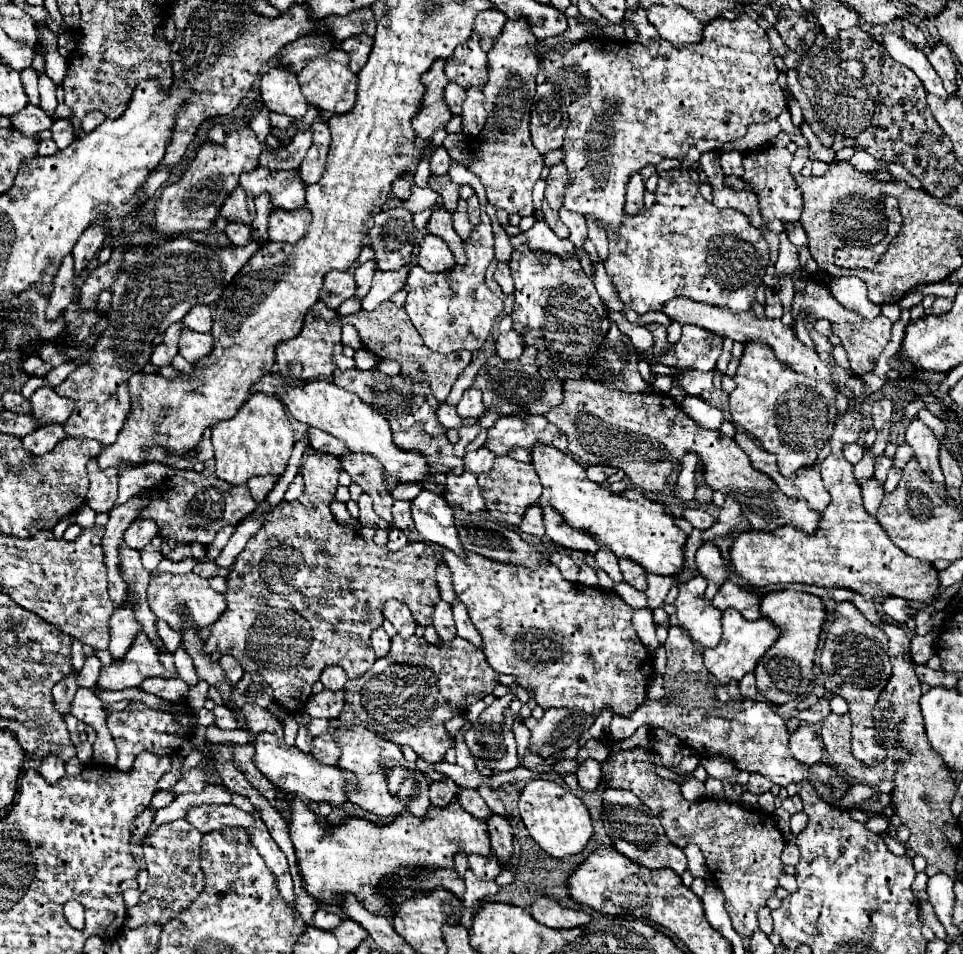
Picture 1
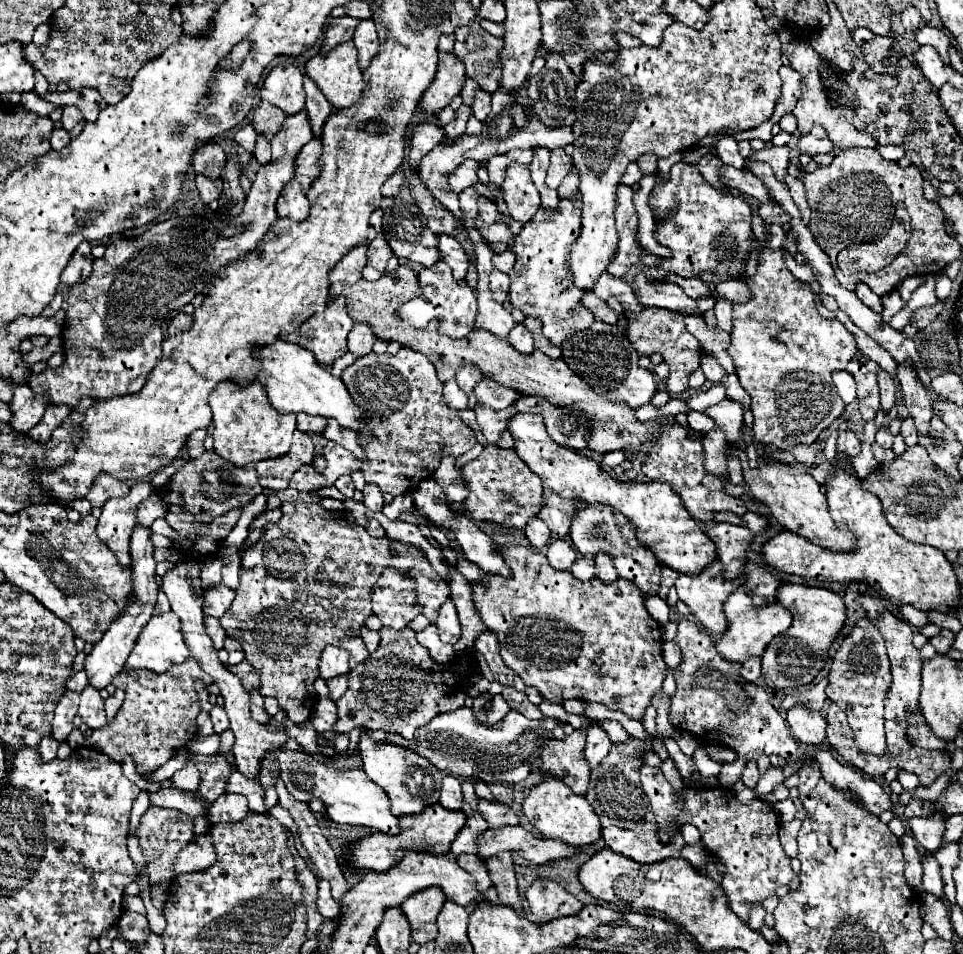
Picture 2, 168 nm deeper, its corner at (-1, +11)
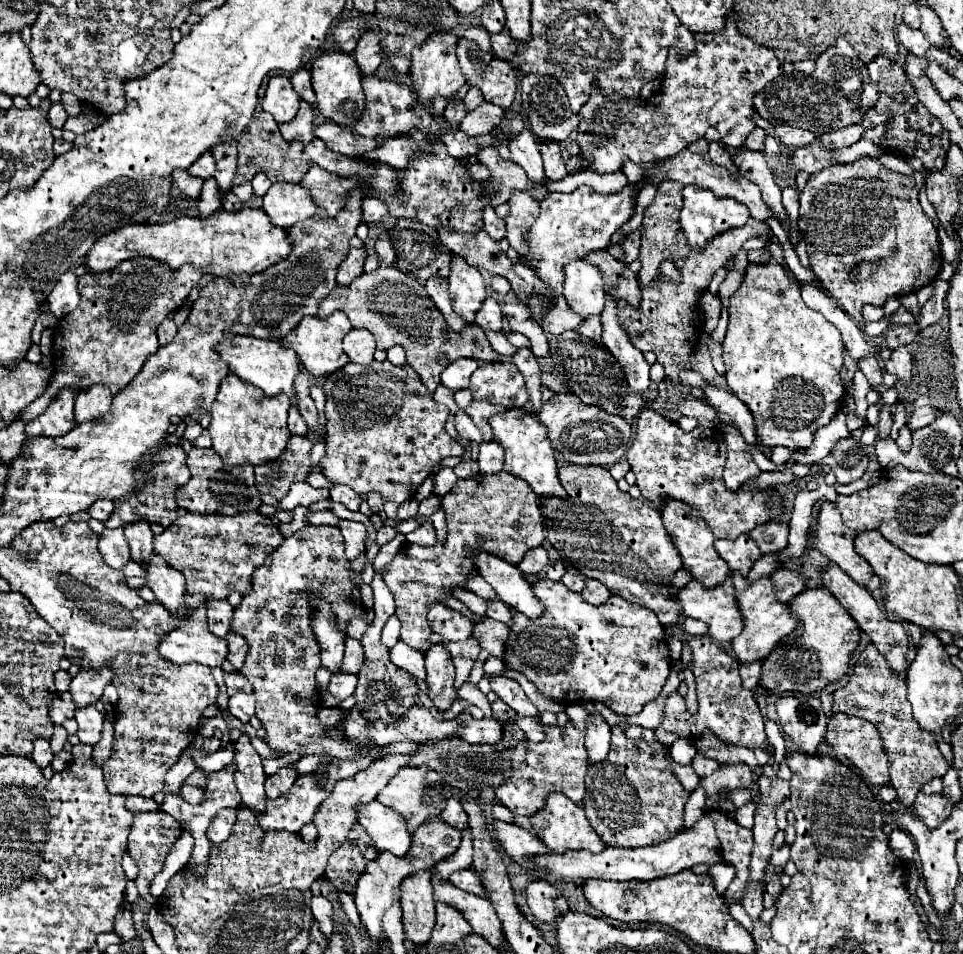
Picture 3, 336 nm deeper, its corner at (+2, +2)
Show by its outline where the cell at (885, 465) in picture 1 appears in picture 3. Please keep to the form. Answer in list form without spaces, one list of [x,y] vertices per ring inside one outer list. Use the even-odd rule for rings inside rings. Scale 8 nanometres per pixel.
[[[882,406],[882,408],[880,408],[880,422],[878,422],[878,436],[880,436],[880,438],[888,438],[890,426],[892,426],[890,408],[888,408],[888,406]]]

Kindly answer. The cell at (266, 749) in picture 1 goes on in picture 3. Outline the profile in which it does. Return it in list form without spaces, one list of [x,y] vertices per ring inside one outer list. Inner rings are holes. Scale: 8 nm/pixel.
[[[378,800],[358,806],[358,822],[376,842],[380,852],[404,856],[412,844],[412,836],[404,826],[404,818],[392,808],[382,806]]]

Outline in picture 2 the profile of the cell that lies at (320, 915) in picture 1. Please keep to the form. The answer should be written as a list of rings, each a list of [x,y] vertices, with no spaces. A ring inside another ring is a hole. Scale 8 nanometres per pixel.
[[[319,881],[319,899],[317,899],[317,909],[325,919],[335,919],[341,915],[341,907],[339,903],[331,897],[331,889],[329,883]]]

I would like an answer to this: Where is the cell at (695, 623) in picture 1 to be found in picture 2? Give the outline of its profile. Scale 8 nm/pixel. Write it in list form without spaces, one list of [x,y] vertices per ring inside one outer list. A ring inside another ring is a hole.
[[[713,561],[697,575],[679,575],[675,587],[679,599],[689,607],[697,623],[711,635],[719,635],[727,629],[723,603],[739,583],[741,577],[735,581],[723,581],[723,565]]]

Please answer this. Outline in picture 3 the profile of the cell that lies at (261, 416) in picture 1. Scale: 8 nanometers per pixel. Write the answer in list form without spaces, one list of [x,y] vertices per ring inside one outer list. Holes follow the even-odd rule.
[[[228,374],[218,390],[218,396],[212,406],[212,420],[210,420],[210,436],[214,442],[214,450],[220,454],[224,464],[264,464],[272,458],[278,458],[284,452],[284,446],[290,438],[288,432],[288,396],[278,394],[276,398],[264,398],[260,390],[242,382],[236,374]]]

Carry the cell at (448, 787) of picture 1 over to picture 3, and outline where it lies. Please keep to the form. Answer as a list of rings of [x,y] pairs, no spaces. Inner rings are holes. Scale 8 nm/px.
[[[450,798],[450,800],[448,800],[448,804],[446,804],[444,812],[440,814],[440,818],[442,818],[446,824],[450,824],[452,828],[460,830],[460,832],[468,828],[468,816],[464,814],[462,804],[460,804],[456,798]]]

